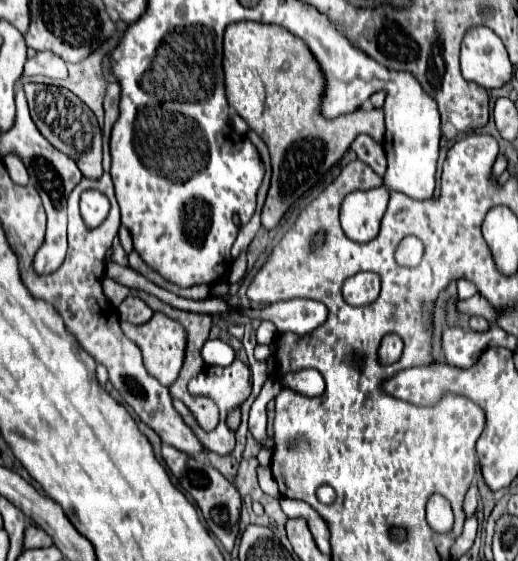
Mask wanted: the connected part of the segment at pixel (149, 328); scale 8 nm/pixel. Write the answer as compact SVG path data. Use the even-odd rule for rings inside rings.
M156 312L152 316L152 320L142 324L142 326L134 326L134 324L128 324L128 322L122 322L122 332L132 342L138 344L138 348L142 350L142 356L144 356L144 366L148 368L148 372L152 376L158 378L160 384L170 386L178 378L178 372L180 372L182 362L184 362L184 348L186 348L186 330L182 328L182 324L178 324L176 320Z

